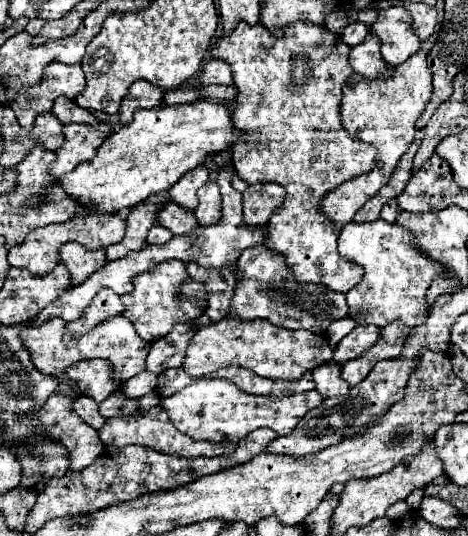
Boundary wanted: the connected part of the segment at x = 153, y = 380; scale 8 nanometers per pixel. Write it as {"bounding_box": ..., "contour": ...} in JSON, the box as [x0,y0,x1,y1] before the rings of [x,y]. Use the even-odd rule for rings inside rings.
{"bounding_box":[123,371,157,399],"contour":[[[143,371],[143,373],[135,375],[135,377],[131,377],[123,385],[123,393],[127,397],[135,397],[137,399],[137,397],[143,397],[143,395],[151,393],[155,389],[155,385],[157,385],[157,375],[151,375],[149,371]]]}

